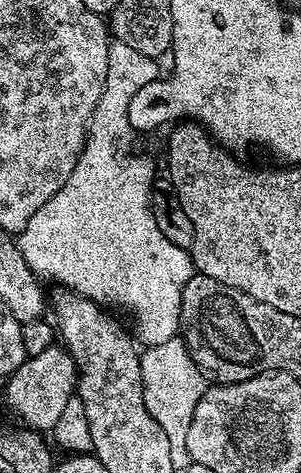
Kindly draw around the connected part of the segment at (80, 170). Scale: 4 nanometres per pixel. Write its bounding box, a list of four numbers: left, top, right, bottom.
[16,41,196,348]

